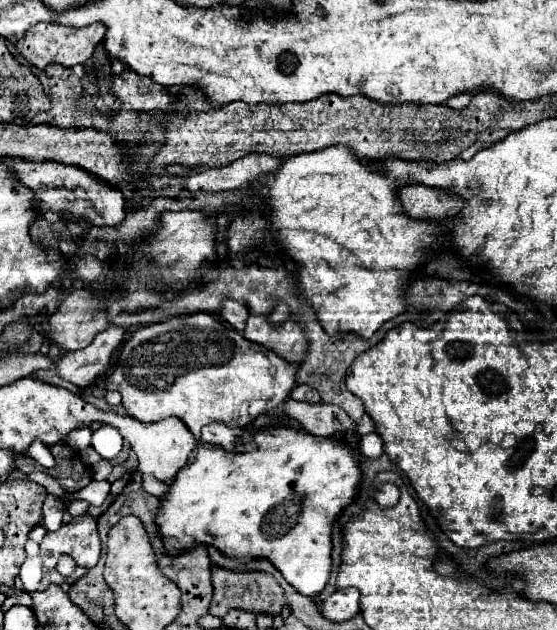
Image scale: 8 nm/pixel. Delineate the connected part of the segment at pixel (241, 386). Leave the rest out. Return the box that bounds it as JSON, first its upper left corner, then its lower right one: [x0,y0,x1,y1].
[106,313,300,439]

